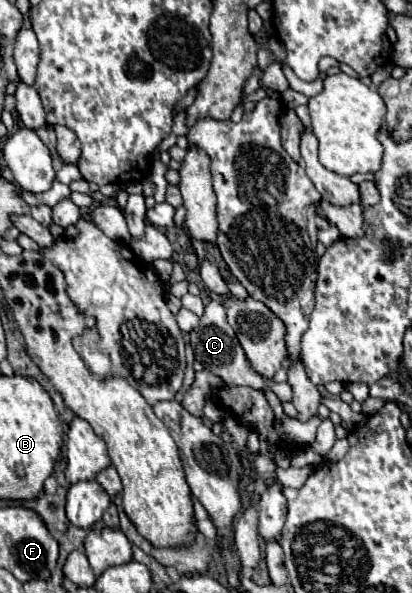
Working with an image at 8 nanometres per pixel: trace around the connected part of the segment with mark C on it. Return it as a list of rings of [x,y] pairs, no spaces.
[[[212,299],[210,305],[204,309],[204,315],[200,317],[200,325],[190,333],[192,337],[192,349],[194,349],[194,357],[196,361],[200,361],[210,373],[222,377],[222,381],[226,381],[226,385],[230,387],[238,387],[238,385],[246,385],[250,389],[272,389],[280,401],[292,400],[292,389],[288,383],[274,383],[274,381],[266,381],[264,377],[256,375],[250,369],[250,363],[244,357],[244,351],[234,335],[234,329],[230,327],[230,323],[226,321],[226,309],[220,301]]]

